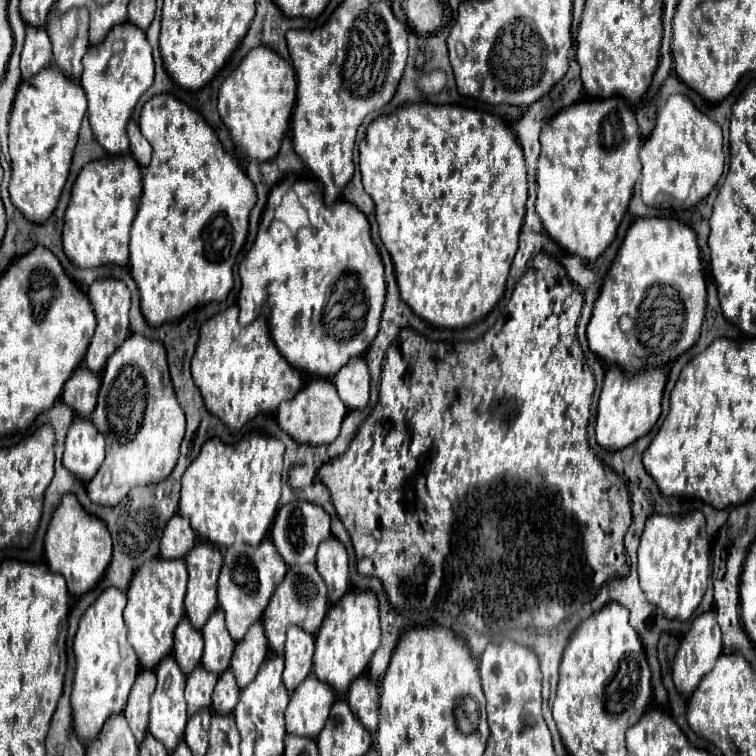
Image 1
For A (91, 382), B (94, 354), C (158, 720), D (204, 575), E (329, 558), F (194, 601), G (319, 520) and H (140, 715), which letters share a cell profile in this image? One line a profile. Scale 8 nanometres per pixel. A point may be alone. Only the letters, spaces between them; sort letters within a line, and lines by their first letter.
A
B
C
D F
E
G
H

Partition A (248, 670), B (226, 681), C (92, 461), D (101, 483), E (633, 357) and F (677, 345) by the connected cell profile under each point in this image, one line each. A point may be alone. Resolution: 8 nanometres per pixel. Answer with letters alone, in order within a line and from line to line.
A
B
C
D
E F

